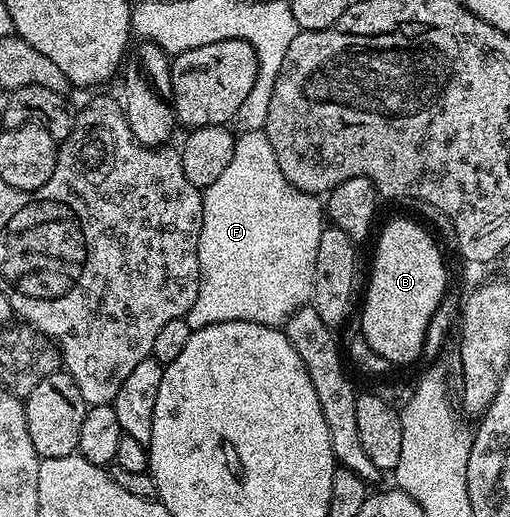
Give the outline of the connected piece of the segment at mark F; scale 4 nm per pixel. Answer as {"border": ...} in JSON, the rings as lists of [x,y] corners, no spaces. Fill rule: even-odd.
{"border":[[[266,130],[245,131],[236,138],[233,145],[233,158],[229,165],[221,172],[217,181],[209,185],[203,191],[203,224],[201,225],[201,237],[199,238],[199,292],[197,301],[189,309],[186,321],[192,331],[208,327],[214,323],[225,321],[249,321],[260,323],[266,327],[279,327],[286,324],[287,318],[297,308],[310,304],[313,293],[313,277],[317,265],[317,245],[321,242],[321,233],[325,226],[325,203],[320,196],[310,195],[285,181],[285,173],[281,173],[281,165],[277,165],[277,156],[273,153],[273,145],[269,145],[269,137]]]}

